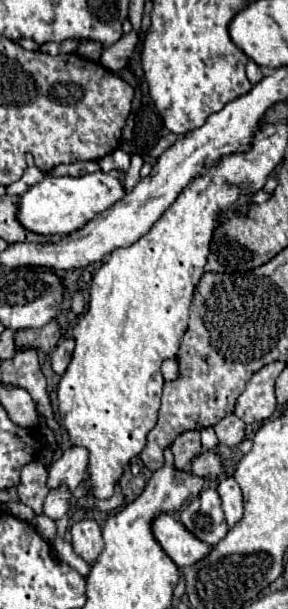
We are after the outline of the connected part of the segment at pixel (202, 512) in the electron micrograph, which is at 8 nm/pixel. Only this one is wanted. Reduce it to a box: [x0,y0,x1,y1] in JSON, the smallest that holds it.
[180,488,228,546]

